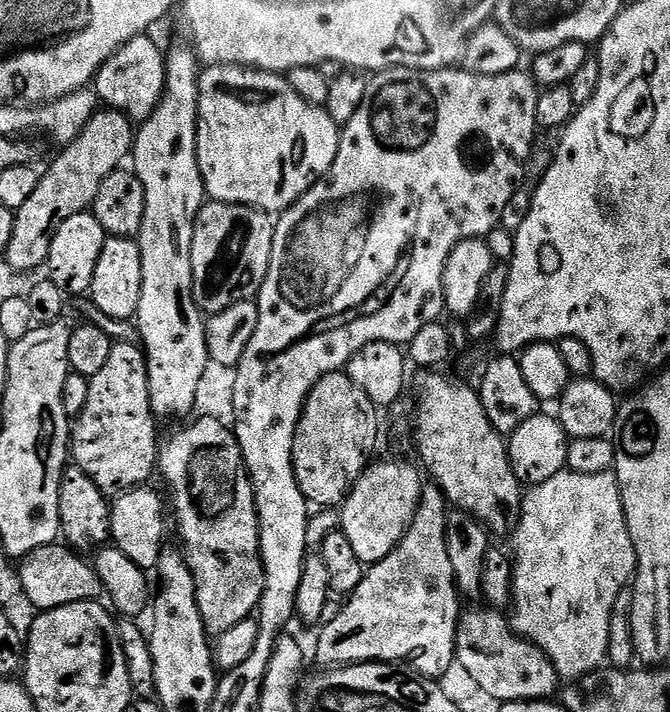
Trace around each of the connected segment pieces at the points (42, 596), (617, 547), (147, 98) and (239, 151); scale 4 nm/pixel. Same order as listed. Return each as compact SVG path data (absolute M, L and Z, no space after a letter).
M60 542L34 550L18 564L23 599L28 599L36 610L57 608L83 600L99 601L102 596L101 582L96 577L95 567L84 560L87 559L83 555Z
M567 470L554 474L554 478L546 478L546 482L533 484L524 492L524 500L520 503L520 520L511 533L512 548L510 556L514 561L512 565L512 602L510 605L510 627L517 636L532 641L552 660L557 672L564 678L584 676L588 672L595 672L605 663L604 655L608 652L608 639L612 636L612 611L620 600L620 595L625 595L626 589L631 585L636 575L636 551L634 542L630 542L630 530L626 526L626 514L620 497L620 487L616 481L615 471L602 474L578 474Z
M151 35L135 36L126 42L100 67L94 81L94 91L109 109L124 113L133 122L143 122L154 114L164 93L166 70L165 53L151 40Z
M214 64L205 67L200 73L200 97L198 98L198 130L196 131L196 153L198 166L204 179L204 190L209 201L217 204L244 204L248 208L259 208L269 214L283 213L284 209L292 207L300 197L306 195L317 180L323 180L328 175L330 166L338 154L341 129L330 118L324 108L314 106L310 102L302 102L298 94L294 94L287 79L278 72L264 72L260 68L244 68L241 64Z

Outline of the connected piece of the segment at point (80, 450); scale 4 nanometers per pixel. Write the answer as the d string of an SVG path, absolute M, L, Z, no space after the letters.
M113 343L110 359L89 379L90 398L86 410L75 417L70 428L70 456L100 487L104 495L115 498L121 492L147 485L158 468L158 421L150 406L148 364L139 343Z

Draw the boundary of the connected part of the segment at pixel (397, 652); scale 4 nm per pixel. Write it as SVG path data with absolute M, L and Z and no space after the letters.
M425 487L420 493L414 518L396 549L365 571L362 582L358 582L351 596L343 601L344 609L319 629L321 632L316 640L316 656L324 663L321 665L343 666L409 660L417 668L415 671L424 678L441 678L440 676L446 675L454 668L456 627L460 625L462 597L456 590L454 566L450 566L450 553L446 550L446 526L449 515L450 505L439 488Z

